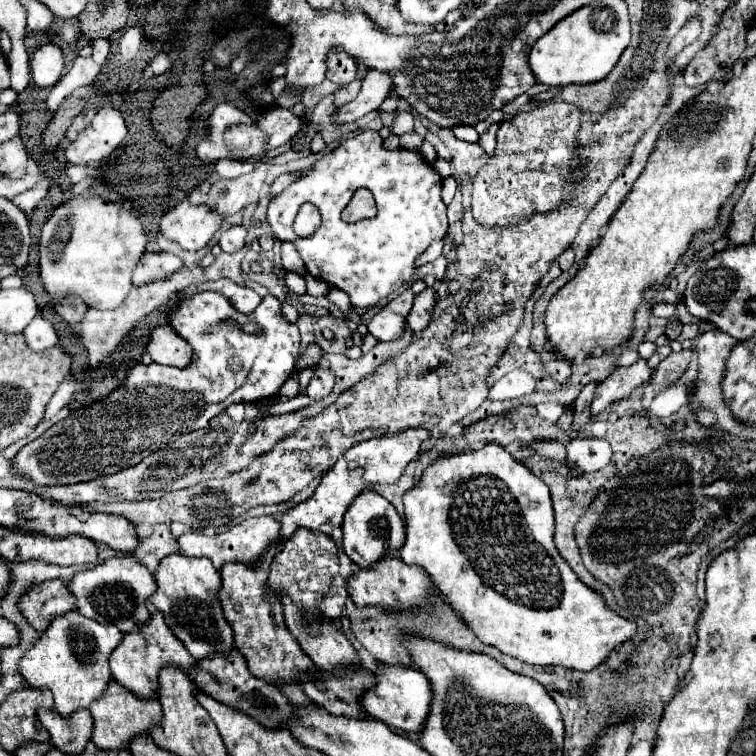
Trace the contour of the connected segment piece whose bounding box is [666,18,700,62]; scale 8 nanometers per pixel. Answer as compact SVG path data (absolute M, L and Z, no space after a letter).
M688 20L684 24L684 28L676 34L676 38L672 38L672 42L668 44L668 50L666 50L666 62L672 62L672 58L688 44L692 44L700 34L700 22L698 20Z

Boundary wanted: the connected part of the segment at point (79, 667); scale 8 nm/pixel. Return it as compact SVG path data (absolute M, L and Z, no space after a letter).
M68 612L60 618L54 618L34 648L24 654L20 660L20 674L32 688L48 688L54 694L56 712L68 718L80 710L86 710L94 700L102 698L108 684L114 680L108 658L120 644L120 638L124 638L124 634L120 634L116 626L102 626L78 612Z

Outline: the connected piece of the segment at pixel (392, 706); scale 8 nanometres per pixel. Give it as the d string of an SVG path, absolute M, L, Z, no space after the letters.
M380 664L380 670L376 672L376 686L368 690L362 698L362 706L368 714L372 714L374 720L384 722L390 728L408 732L408 734L420 734L424 730L424 722L428 720L428 710L432 704L432 684L428 684L428 678L414 668L398 668Z

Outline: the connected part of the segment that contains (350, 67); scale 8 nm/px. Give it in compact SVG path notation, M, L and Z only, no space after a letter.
M332 50L332 54L328 54L328 70L326 70L326 78L332 80L338 86L348 86L352 80L356 80L358 74L358 66L356 60L350 54L344 54L344 50Z

